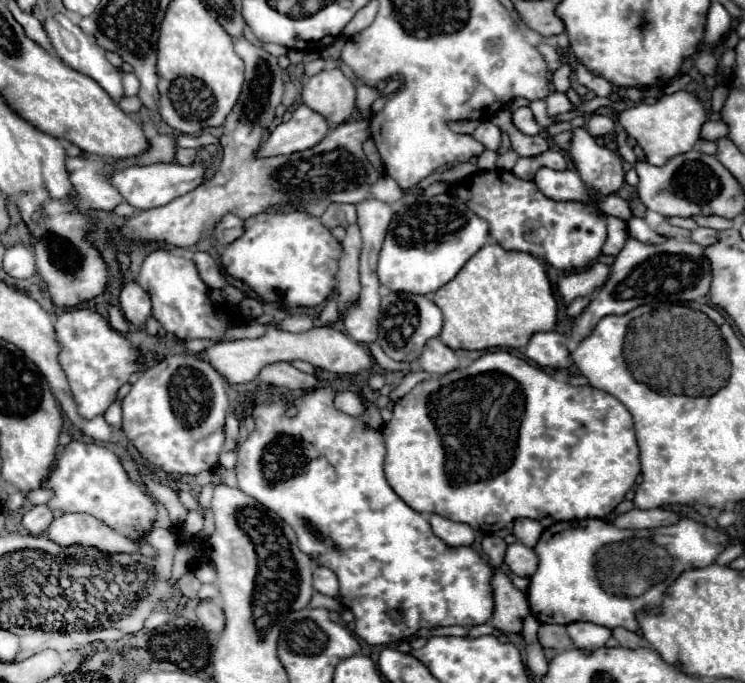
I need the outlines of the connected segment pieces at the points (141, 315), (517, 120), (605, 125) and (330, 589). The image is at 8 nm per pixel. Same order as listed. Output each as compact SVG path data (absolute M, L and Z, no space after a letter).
M127 281L119 293L119 303L121 303L121 311L127 317L127 321L131 321L133 325L139 325L143 321L147 321L147 317L151 315L151 301L149 295L139 287L139 283L135 281Z
M519 107L515 113L513 113L513 125L525 133L525 135L537 135L541 131L539 123L535 121L533 113L529 107Z
M591 115L589 121L587 121L587 129L593 137L603 137L603 135L611 133L613 127L615 127L615 123L607 115Z
M317 567L313 573L313 589L329 595L329 597L337 597L337 577L333 571L325 569L325 567Z

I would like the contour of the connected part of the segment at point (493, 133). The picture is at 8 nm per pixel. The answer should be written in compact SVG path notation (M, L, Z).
M483 121L479 123L479 127L473 131L473 137L485 145L485 149L497 151L501 145L501 129L497 125L493 125L491 121Z

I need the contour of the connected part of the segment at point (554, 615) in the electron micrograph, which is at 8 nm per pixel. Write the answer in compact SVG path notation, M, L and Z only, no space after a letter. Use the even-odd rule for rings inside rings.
M585 519L585 521L569 521L569 523L553 523L547 527L535 545L535 555L539 559L539 567L531 577L527 589L527 601L531 613L539 623L557 623L569 625L575 621L591 621L595 625L603 625L609 629L623 627L627 631L639 631L639 613L659 615L661 603L667 589L675 583L675 579L687 569L701 569L715 563L715 557L727 545L727 535L699 525L693 519L681 519L667 527L655 527L649 531L629 531L615 529L603 519Z

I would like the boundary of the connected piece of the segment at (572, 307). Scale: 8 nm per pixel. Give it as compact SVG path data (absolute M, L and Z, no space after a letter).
M580 297L575 299L570 305L567 306L567 314L569 317L574 318L580 315L585 307L589 304L589 297Z

